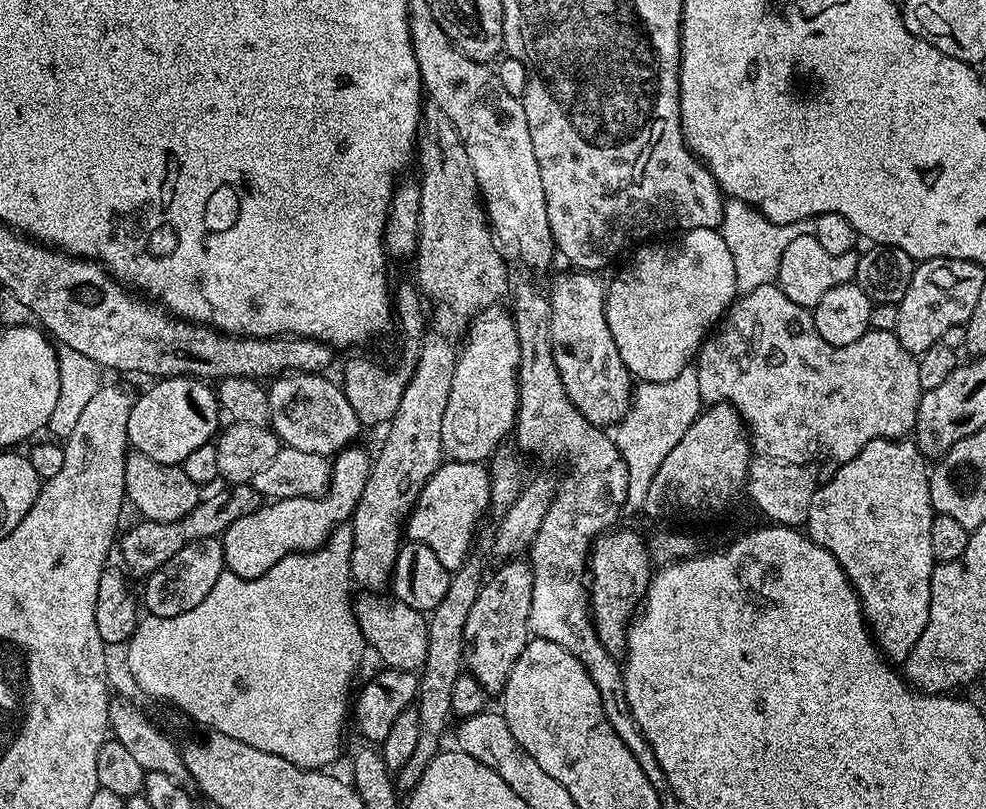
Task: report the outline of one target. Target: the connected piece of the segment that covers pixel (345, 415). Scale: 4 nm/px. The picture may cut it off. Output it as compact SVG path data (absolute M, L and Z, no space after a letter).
M283 373L271 381L268 389L271 431L289 448L310 450L310 454L332 458L351 445L356 440L355 436L362 431L360 420L341 385L326 379L321 373Z

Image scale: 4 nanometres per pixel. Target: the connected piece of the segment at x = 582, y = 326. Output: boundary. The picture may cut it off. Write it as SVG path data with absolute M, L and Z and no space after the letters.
M567 270L561 276L552 280L552 292L547 293L552 307L550 318L550 334L552 354L558 374L564 383L566 394L570 402L592 424L597 426L619 425L628 409L632 407L632 393L634 391L634 377L628 367L622 362L618 354L618 346L610 334L608 319L604 313L604 297L606 295L605 281L600 281L599 275L583 270Z

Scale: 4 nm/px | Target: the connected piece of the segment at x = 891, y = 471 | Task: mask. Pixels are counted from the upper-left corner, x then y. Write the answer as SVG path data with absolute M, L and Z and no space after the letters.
M911 439L875 440L850 462L839 465L828 481L821 483L810 502L806 534L842 566L860 600L860 610L877 648L889 661L902 662L914 650L930 618L930 578L937 565L930 546L932 499L926 458Z

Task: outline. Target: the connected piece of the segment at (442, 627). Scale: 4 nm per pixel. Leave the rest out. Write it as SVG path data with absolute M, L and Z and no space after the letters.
M469 560L453 573L450 588L445 598L434 608L427 621L427 656L420 670L419 690L417 692L416 709L418 716L417 747L410 754L409 761L396 773L394 783L399 791L410 792L421 780L426 768L441 751L440 740L446 730L449 720L452 720L452 691L464 670L464 638L465 626L470 609L480 592L482 575L480 566L475 560Z

